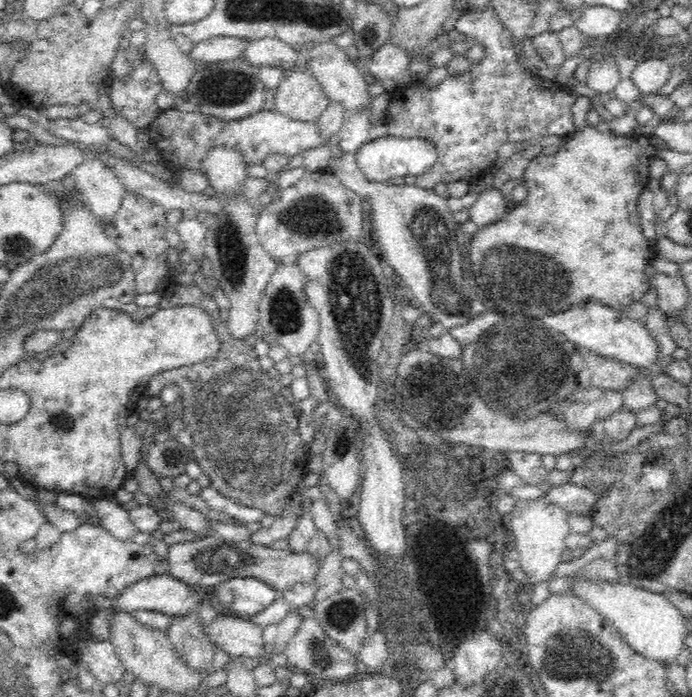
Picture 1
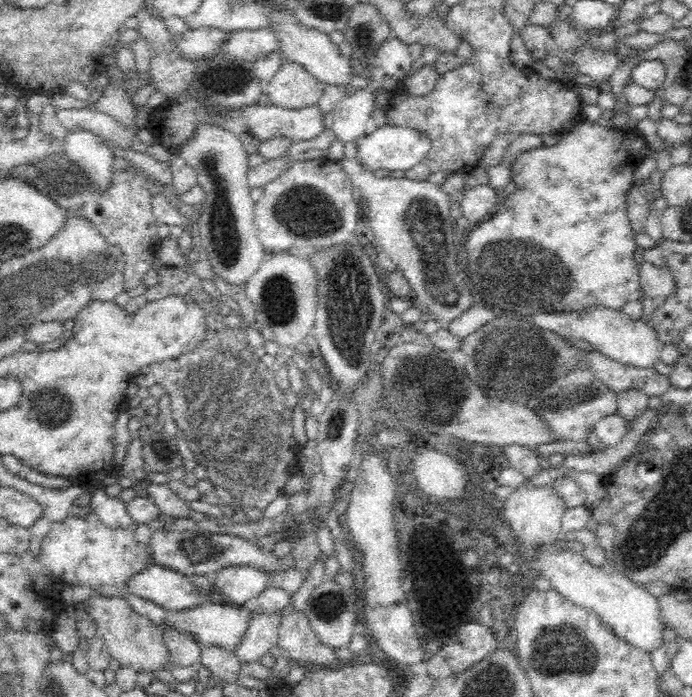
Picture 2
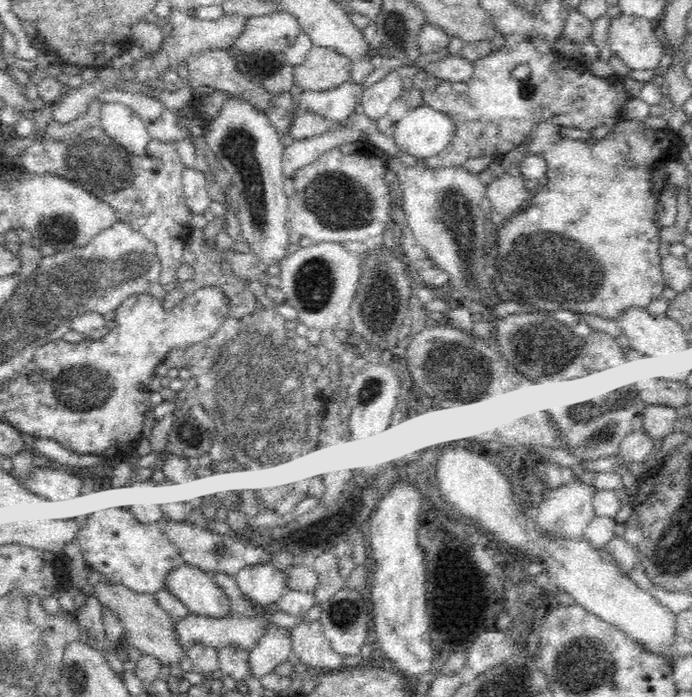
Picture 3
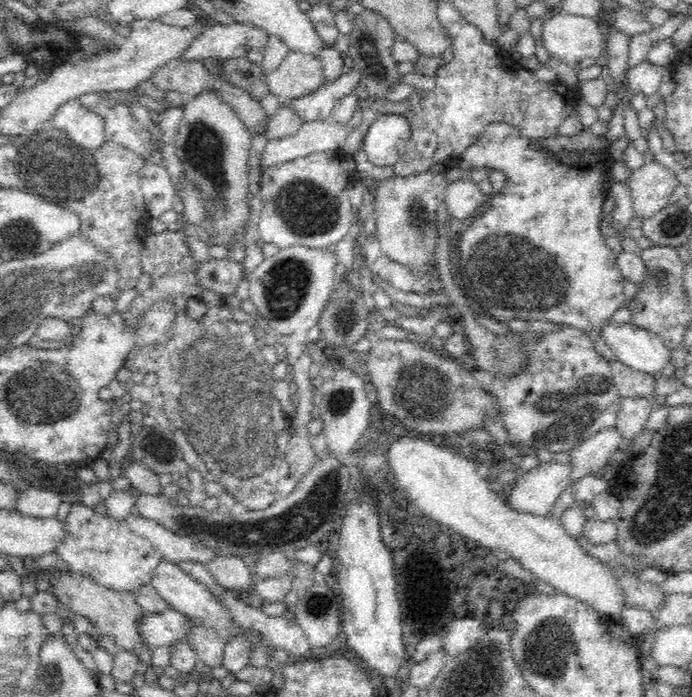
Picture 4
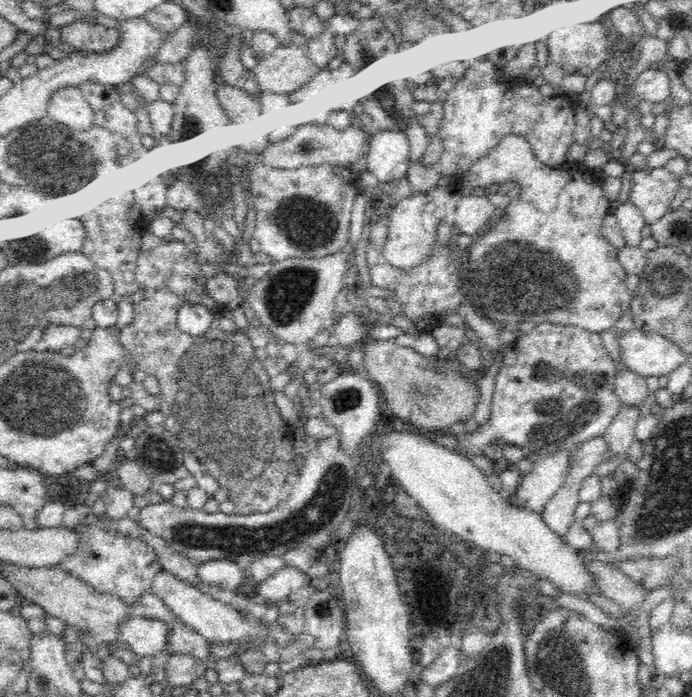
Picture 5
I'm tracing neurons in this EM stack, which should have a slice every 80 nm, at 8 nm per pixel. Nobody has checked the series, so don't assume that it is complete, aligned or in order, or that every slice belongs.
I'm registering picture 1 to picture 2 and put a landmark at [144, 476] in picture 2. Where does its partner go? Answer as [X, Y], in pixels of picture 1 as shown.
[150, 484]

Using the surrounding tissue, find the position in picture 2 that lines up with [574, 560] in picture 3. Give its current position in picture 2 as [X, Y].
[546, 547]

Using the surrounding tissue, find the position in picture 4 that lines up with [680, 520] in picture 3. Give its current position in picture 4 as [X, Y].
[655, 502]

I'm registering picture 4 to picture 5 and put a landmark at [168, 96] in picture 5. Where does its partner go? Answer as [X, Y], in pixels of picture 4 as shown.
[177, 100]

